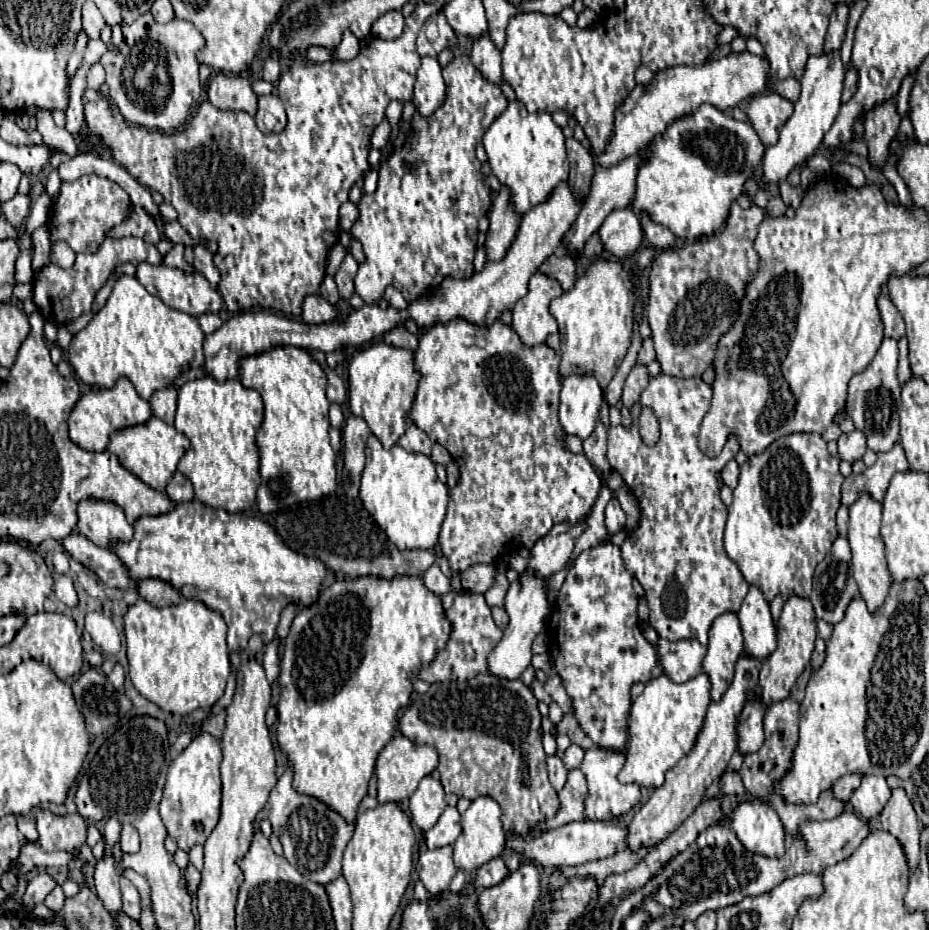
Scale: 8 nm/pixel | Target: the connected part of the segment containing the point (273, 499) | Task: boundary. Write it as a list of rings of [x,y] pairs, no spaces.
[[[271,347],[259,355],[239,359],[239,381],[257,389],[263,399],[265,417],[257,433],[257,445],[261,453],[261,487],[257,491],[257,509],[261,513],[277,513],[299,501],[313,501],[315,497],[326,497],[333,493],[337,485],[337,454],[329,443],[329,401],[325,397],[327,375],[323,367],[313,359],[307,349],[301,347]]]

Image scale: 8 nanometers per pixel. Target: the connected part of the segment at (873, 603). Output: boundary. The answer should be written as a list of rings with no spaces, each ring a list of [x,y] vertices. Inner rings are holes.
[[[861,493],[859,499],[849,505],[849,543],[853,551],[853,575],[859,585],[861,597],[867,601],[869,609],[877,609],[879,605],[883,605],[887,589],[891,585],[891,575],[885,561],[885,547],[879,533],[881,511],[883,511],[881,503],[875,501],[869,493]]]

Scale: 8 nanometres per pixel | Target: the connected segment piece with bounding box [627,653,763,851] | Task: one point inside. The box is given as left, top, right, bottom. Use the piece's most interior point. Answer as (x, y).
(685, 785)

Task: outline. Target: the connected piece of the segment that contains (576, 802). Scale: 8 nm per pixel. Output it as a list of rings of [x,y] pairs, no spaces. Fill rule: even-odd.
[[[571,769],[567,783],[561,791],[561,809],[559,813],[537,825],[537,829],[553,829],[553,827],[561,827],[565,823],[571,821],[583,821],[585,819],[585,799],[587,799],[587,783],[585,783],[585,775],[579,769]]]

